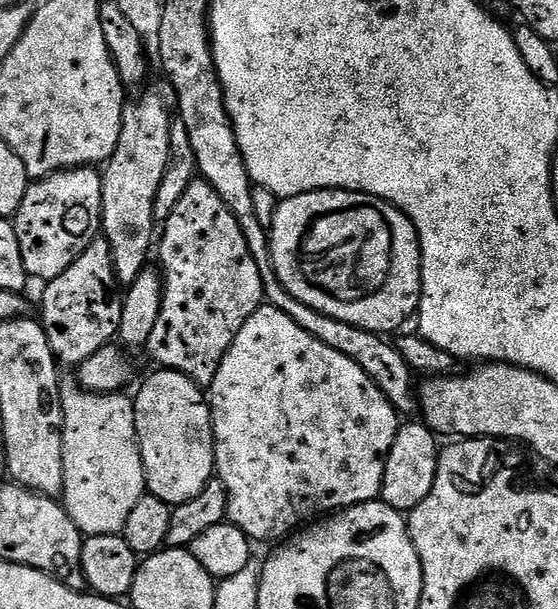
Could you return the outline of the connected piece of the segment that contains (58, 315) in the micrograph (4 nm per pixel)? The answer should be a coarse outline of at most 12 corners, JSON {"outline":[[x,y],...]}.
{"outline":[[107,238],[43,289],[57,363],[119,335],[124,299]]}

